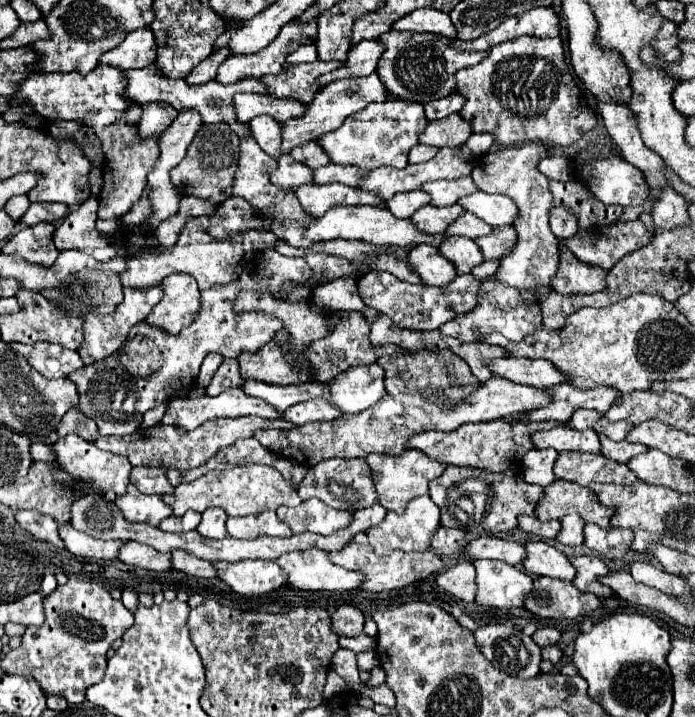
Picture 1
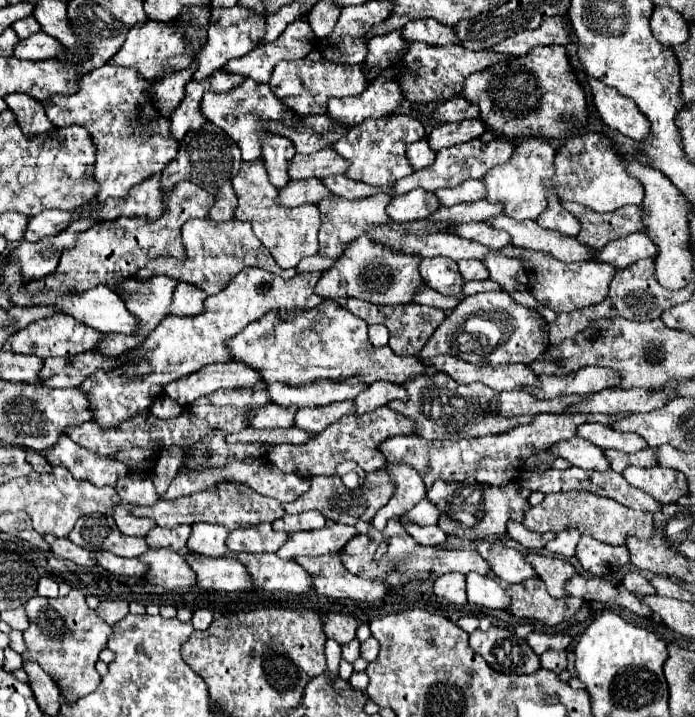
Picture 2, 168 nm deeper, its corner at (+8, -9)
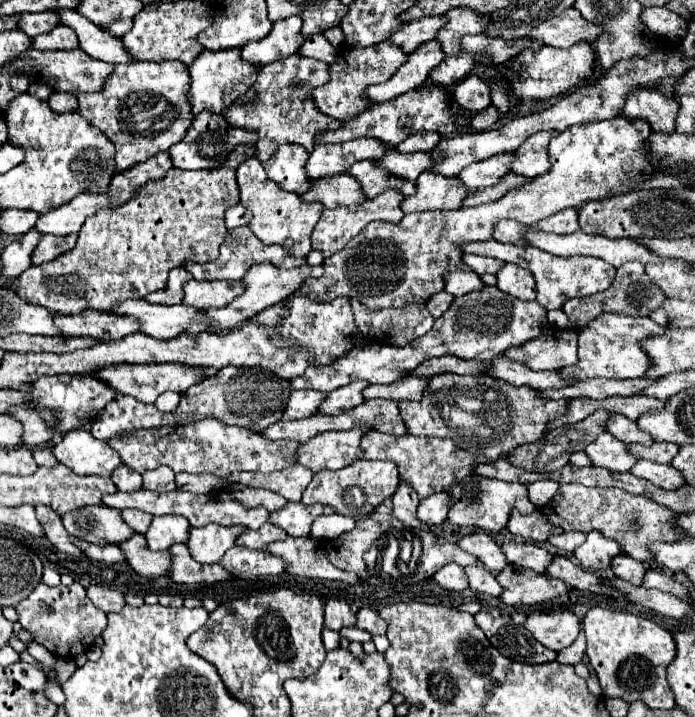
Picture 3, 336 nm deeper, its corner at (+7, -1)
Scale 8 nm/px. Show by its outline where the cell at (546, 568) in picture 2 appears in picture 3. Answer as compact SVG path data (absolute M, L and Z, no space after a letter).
M503 543L501 551L505 555L505 559L513 565L525 567L525 569L533 569L537 573L545 573L545 567L551 563L553 555L549 551L545 551L543 547L535 545L535 543Z

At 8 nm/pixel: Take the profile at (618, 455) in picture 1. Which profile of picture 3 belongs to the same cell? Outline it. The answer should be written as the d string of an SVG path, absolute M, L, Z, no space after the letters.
M653 443L651 447L629 445L629 451L633 451L633 455L637 455L639 459L649 459L649 461L655 461L655 463L669 465L673 461L673 457L677 455L679 447L673 445L673 443Z

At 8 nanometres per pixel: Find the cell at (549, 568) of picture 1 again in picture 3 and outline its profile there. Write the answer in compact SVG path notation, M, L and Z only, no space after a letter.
M471 533L471 535L465 535L465 537L461 537L457 541L457 545L463 551L475 555L493 573L499 573L503 567L509 565L505 561L505 555L501 555L499 545L487 533Z

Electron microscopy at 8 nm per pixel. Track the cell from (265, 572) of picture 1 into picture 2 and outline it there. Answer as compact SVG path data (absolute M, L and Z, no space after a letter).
M186 557L188 565L198 577L198 587L202 589L214 589L214 591L246 591L250 589L252 577L248 569L236 561L232 563L230 559L224 557Z

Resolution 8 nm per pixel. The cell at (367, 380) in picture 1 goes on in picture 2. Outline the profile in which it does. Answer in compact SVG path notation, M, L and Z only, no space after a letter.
M374 381L356 397L356 401L354 401L356 415L374 411L392 399L408 399L408 397L400 385L392 385L388 381Z

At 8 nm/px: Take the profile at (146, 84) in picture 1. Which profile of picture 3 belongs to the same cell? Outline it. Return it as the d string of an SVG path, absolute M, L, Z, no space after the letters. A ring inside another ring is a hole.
M291 55L287 59L265 65L259 71L257 83L245 93L243 99L233 103L233 107L227 107L223 111L223 115L225 115L225 119L229 119L229 123L233 123L233 127L239 125L239 127L249 127L249 131L257 131L259 141L257 141L255 149L257 149L259 161L267 161L283 143L301 145L311 153L315 147L315 139L323 131L339 129L343 125L343 121L327 117L315 107L311 93L315 87L319 87L321 83L327 83L327 81L329 81L329 65L327 63L317 61L317 59L305 59L305 57ZM293 71L303 73L299 79L301 93L297 93L297 89L295 89L297 79L295 79Z

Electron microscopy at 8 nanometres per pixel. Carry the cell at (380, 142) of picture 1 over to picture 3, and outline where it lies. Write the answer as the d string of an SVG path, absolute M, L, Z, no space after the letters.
M385 145L385 147L387 147L387 153L383 159L379 159L379 167L387 169L391 175L397 175L411 183L415 183L423 171L431 169L439 161L433 157L431 151L405 155L405 153L399 153L395 147L389 147L389 145Z

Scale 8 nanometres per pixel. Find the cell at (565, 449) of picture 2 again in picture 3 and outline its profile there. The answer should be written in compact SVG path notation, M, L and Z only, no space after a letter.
M607 431L601 433L593 443L589 443L585 453L591 457L593 465L607 467L609 471L621 471L621 473L627 473L639 461L633 453L629 453L623 441L619 441Z

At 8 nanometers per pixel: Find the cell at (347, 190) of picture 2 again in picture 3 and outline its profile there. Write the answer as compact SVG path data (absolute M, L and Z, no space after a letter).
M361 161L361 163L355 163L349 173L361 183L363 191L369 195L369 197L377 197L389 189L395 189L395 191L401 191L403 195L413 195L417 191L415 183L409 183L405 179L397 179L395 175L389 175L389 171L385 171L383 167L377 167L375 161Z

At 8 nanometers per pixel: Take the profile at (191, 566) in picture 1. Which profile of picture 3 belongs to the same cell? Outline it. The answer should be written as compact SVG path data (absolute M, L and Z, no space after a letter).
M133 533L127 541L119 543L125 553L127 563L133 567L135 573L143 577L161 577L169 573L169 553L167 551L149 551L145 543L145 535Z

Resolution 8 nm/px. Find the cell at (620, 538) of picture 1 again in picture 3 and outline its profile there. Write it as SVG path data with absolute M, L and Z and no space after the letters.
M599 531L587 533L587 541L573 551L573 555L585 569L595 569L595 571L607 569L617 553L621 553L621 547L615 541L603 537Z

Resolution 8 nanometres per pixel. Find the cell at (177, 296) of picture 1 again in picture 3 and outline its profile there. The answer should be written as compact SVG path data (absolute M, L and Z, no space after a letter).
M191 279L185 283L183 305L191 305L197 309L227 307L243 291L245 291L245 285L241 281L195 281Z

